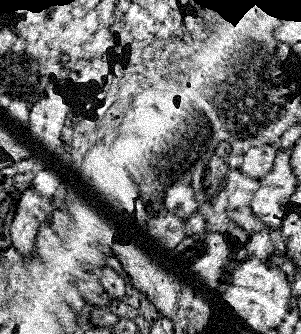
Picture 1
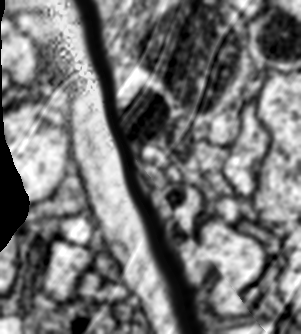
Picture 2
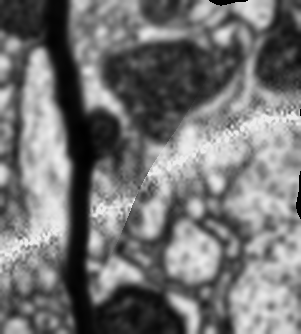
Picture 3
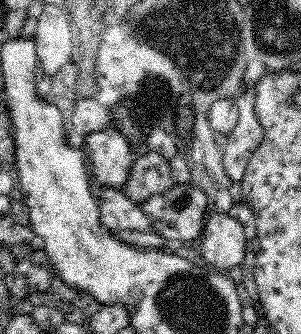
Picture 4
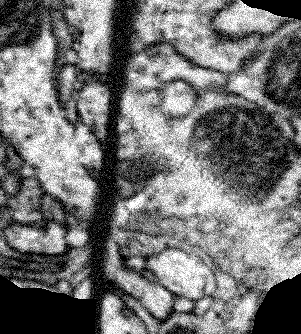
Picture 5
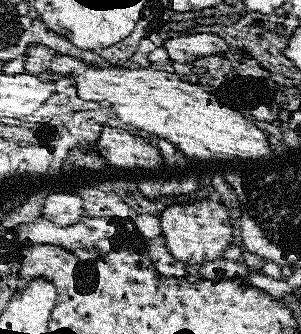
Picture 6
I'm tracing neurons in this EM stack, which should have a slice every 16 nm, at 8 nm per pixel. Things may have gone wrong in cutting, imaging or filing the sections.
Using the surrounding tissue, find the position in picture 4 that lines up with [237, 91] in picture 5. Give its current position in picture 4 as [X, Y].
[247, 68]

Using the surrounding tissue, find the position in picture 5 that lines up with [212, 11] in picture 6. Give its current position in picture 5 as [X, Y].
[6, 271]

